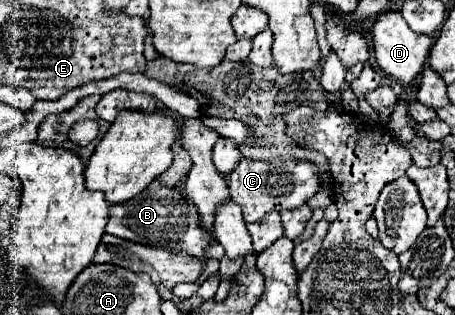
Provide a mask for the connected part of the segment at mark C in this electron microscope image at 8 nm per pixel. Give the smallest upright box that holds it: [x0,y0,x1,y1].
[229,159,319,223]

